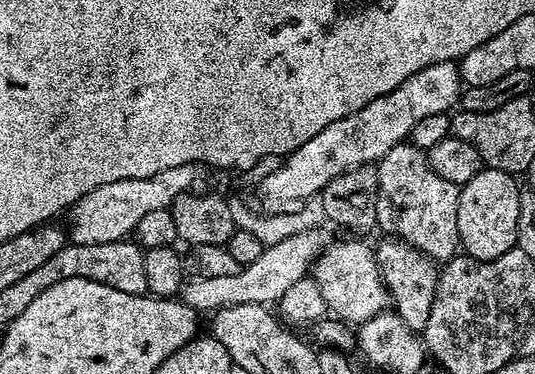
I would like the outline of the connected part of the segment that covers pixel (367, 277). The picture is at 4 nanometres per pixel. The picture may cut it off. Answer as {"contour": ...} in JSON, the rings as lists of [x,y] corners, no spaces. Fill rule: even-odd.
{"contour":[[[350,237],[347,243],[334,243],[325,248],[312,268],[320,297],[326,302],[326,311],[347,325],[357,325],[387,310],[390,295],[386,292],[380,269],[374,260],[374,247],[361,238]]]}

